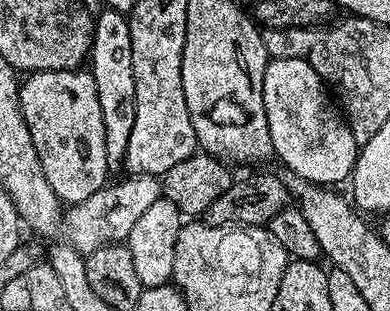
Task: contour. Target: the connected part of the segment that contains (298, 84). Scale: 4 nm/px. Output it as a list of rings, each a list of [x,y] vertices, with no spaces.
[[[270,59],[263,73],[263,109],[267,109],[267,129],[271,129],[273,154],[285,162],[285,171],[312,183],[341,185],[350,178],[357,160],[359,144],[351,133],[345,116],[331,98],[324,79],[302,59]]]

